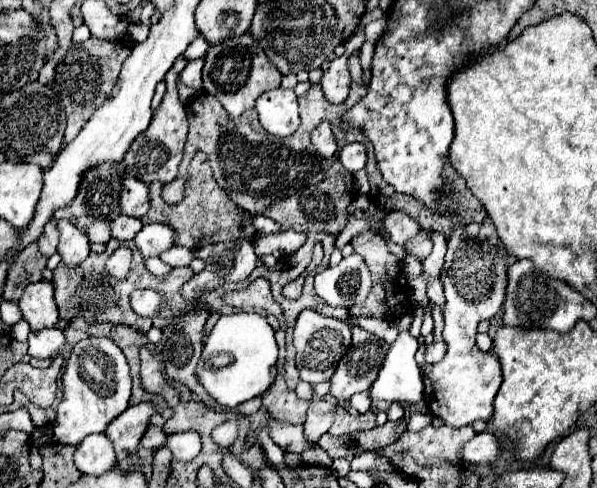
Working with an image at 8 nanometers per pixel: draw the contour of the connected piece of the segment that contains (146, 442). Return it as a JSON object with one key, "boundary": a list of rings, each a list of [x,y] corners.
{"boundary":[[[150,426],[148,432],[144,432],[144,436],[142,436],[142,440],[140,440],[140,444],[142,444],[144,448],[150,448],[150,450],[164,446],[164,442],[166,442],[166,434],[164,434],[162,428],[158,428],[158,426]]]}

